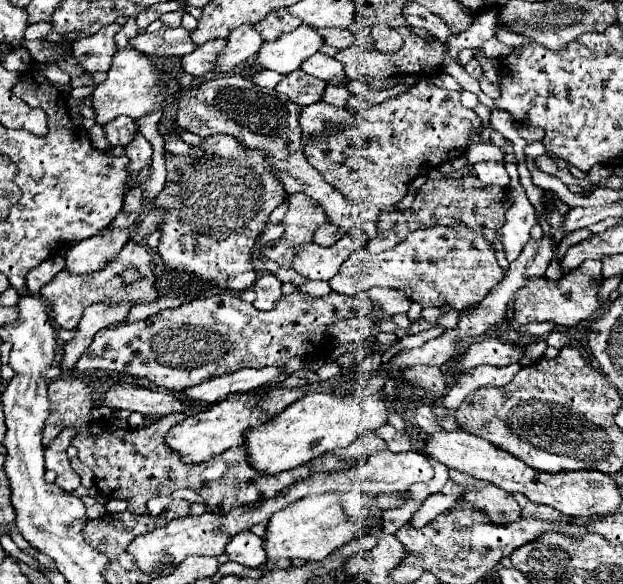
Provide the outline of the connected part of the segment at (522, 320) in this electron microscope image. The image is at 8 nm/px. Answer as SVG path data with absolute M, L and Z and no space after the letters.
M584 261L580 269L566 273L558 281L547 280L544 276L528 277L526 285L516 291L512 303L508 305L506 321L514 329L520 329L528 323L547 321L554 321L564 327L574 327L582 321L592 319L602 307L602 301L598 299L598 289L602 283L600 269L602 269L600 261Z

